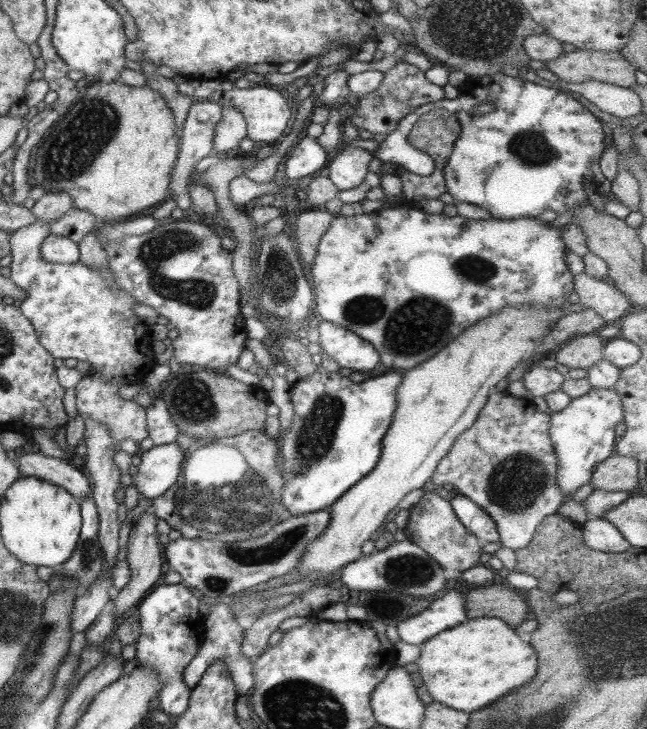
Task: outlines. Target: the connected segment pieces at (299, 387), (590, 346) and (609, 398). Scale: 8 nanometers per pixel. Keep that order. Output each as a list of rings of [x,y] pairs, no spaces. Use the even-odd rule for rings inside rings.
[[[318,366],[314,374],[293,384],[290,393],[295,410],[293,425],[287,432],[280,432],[278,438],[279,471],[284,479],[282,504],[292,515],[330,508],[338,498],[374,470],[382,454],[383,438],[398,406],[396,393],[402,381],[403,374],[387,372],[366,377],[361,383],[354,383],[349,377],[342,377],[338,372],[330,372],[327,368]]]
[[[598,334],[574,337],[555,350],[551,356],[560,364],[571,368],[590,370],[603,360],[602,352],[606,342]]]
[[[593,388],[588,394],[572,399],[572,402],[564,407],[564,410],[551,413],[551,425],[549,428],[551,441],[558,457],[557,483],[565,496],[578,491],[581,486],[591,482],[596,467],[615,454],[615,444],[618,436],[614,433],[614,427],[623,420],[623,404],[614,388]]]

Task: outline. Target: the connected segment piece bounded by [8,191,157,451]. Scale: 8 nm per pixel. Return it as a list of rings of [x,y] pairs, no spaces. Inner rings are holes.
[[[64,191],[45,193],[31,208],[31,213],[36,216],[36,223],[8,233],[10,254],[12,255],[12,264],[9,266],[10,281],[26,293],[26,298],[21,302],[19,308],[33,324],[39,344],[54,359],[74,358],[80,362],[88,362],[86,376],[83,376],[75,386],[78,415],[84,420],[91,418],[103,424],[109,430],[109,435],[113,438],[115,449],[118,451],[120,442],[124,442],[126,438],[131,438],[140,444],[144,438],[149,436],[147,408],[132,400],[122,399],[118,390],[120,390],[120,386],[144,381],[146,374],[157,365],[152,349],[153,338],[150,326],[140,321],[132,311],[132,308],[136,306],[133,296],[118,288],[118,284],[114,282],[112,270],[108,269],[106,272],[92,270],[79,260],[74,264],[61,264],[48,262],[42,258],[40,250],[44,240],[50,236],[50,224],[54,224],[64,214],[73,211],[72,200],[73,198]]]

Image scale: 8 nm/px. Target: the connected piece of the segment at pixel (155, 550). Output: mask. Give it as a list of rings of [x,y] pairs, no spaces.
[[[150,509],[142,514],[133,524],[127,544],[128,555],[126,559],[126,562],[130,565],[131,579],[130,582],[112,598],[112,606],[114,607],[110,608],[110,610],[112,610],[114,614],[122,614],[129,608],[132,608],[132,606],[138,606],[137,604],[146,596],[146,592],[148,592],[148,590],[160,580],[160,576],[162,576],[162,558],[164,556],[158,545],[159,532],[157,529],[157,519],[155,512]]]

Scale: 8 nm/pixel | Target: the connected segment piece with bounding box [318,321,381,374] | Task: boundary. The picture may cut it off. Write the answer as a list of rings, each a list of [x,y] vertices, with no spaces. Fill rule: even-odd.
[[[318,321],[319,345],[342,368],[351,368],[365,374],[380,364],[378,352],[355,332],[335,325],[333,322]]]

